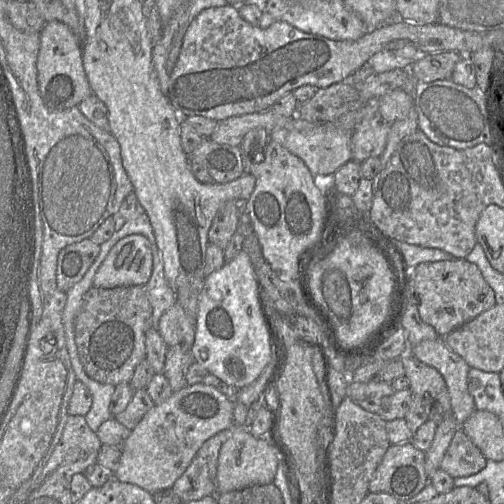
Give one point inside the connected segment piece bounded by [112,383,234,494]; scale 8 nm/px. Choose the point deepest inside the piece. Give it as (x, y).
(160, 448)

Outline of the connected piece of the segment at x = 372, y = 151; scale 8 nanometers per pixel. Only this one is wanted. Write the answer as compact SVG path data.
M379 114L378 117L363 121L351 137L351 160L362 163L370 157L380 157L384 152L388 133L389 124L383 122Z

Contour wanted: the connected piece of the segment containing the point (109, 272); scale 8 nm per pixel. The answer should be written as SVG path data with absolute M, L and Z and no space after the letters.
M129 235L112 247L94 277L94 287L144 286L152 273L150 243L143 235Z

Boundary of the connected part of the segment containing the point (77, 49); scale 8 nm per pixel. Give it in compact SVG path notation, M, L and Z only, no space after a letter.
M59 21L45 22L40 34L37 55L37 81L40 95L51 110L78 107L92 93L82 59L82 43L71 29Z

